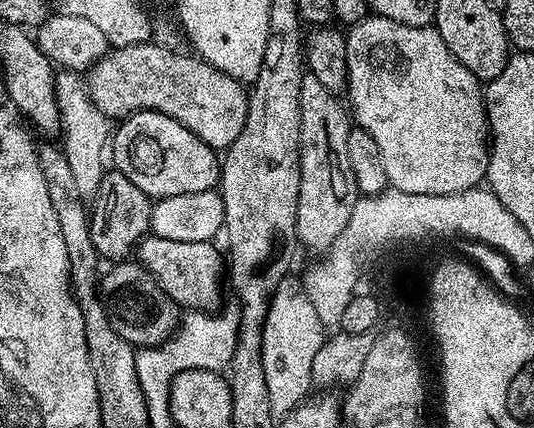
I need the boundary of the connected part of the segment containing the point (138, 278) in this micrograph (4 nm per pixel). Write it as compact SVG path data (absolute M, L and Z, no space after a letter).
M124 259L108 269L111 270L102 274L99 283L99 302L105 307L105 315L109 315L109 323L113 323L113 331L136 347L163 344L181 317L175 302L155 284L153 275L138 260Z

